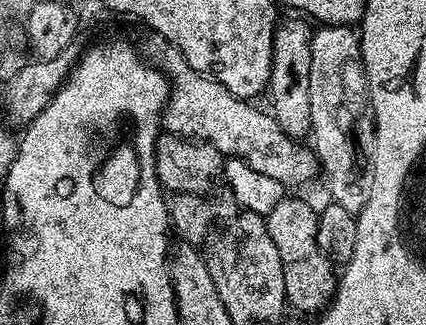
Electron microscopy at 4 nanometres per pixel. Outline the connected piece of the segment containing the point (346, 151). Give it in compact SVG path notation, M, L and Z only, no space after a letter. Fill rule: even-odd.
M320 24L311 34L311 66L309 67L309 134L311 147L319 158L320 170L334 204L358 215L367 202L366 186L359 183L355 171L351 121L366 104L366 78L359 55L359 35L351 25Z

